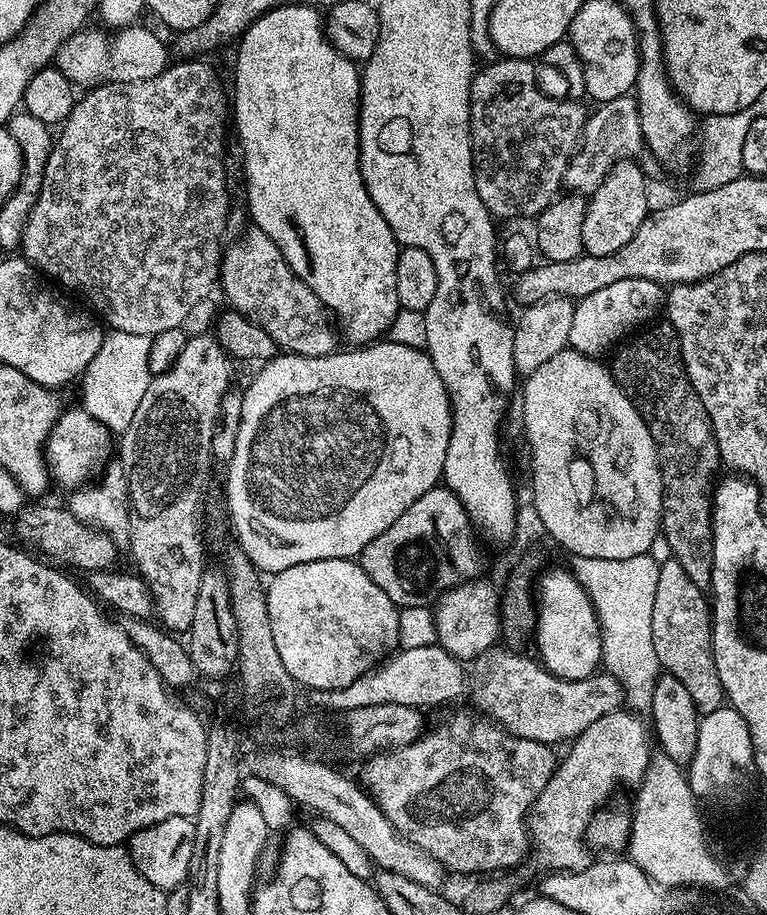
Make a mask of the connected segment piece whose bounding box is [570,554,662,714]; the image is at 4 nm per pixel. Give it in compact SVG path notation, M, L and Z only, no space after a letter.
M649 554L634 558L577 556L572 563L570 570L587 590L596 608L596 617L600 619L602 650L599 659L604 659L603 667L623 686L624 704L637 714L647 713L652 707L654 686L662 674L650 630L650 622L654 622L654 594L658 591L661 563Z

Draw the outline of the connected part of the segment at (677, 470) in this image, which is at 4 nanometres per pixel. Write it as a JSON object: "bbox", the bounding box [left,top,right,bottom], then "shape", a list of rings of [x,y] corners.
{"bbox":[610,322,722,590],"shape":[[[656,322],[644,331],[632,338],[637,340],[629,339],[623,346],[615,349],[616,357],[610,363],[610,371],[618,386],[638,410],[638,414],[642,414],[650,430],[650,438],[654,438],[656,457],[662,474],[660,532],[669,543],[671,559],[676,560],[682,570],[686,570],[686,575],[690,582],[694,582],[694,586],[708,590],[712,587],[712,501],[716,471],[722,468],[720,451],[716,445],[716,436],[712,433],[712,423],[708,421],[706,410],[684,369],[680,337],[674,326],[667,322]]]}

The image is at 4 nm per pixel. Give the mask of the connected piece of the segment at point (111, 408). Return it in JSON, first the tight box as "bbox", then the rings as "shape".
{"bbox":[81,330,153,433],"shape":[[[115,330],[107,333],[93,362],[90,362],[81,377],[81,407],[113,433],[124,432],[125,428],[130,426],[131,419],[134,418],[134,413],[152,381],[153,374],[149,370],[151,341],[150,336],[126,334]]]}

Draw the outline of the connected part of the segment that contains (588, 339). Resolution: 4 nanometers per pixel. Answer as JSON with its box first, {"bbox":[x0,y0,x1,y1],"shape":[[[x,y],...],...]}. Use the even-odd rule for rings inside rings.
{"bbox":[568,278,665,357],"shape":[[[622,278],[622,282],[614,282],[602,290],[594,290],[594,294],[579,297],[574,307],[574,322],[570,322],[568,347],[584,356],[603,357],[602,354],[607,348],[615,349],[629,334],[655,321],[659,317],[656,315],[659,312],[661,315],[665,304],[665,285],[656,284],[653,280],[646,278]],[[639,324],[644,325],[639,326]],[[627,332],[632,333],[627,334]]]}

